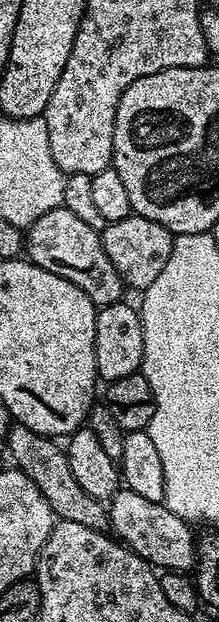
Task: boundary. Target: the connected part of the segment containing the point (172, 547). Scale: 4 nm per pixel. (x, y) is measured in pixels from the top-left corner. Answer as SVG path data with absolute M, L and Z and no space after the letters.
M126 489L115 492L109 503L114 538L122 541L140 555L146 563L164 572L190 572L197 562L197 539L191 536L192 524L177 517L163 503L145 501L141 493Z

